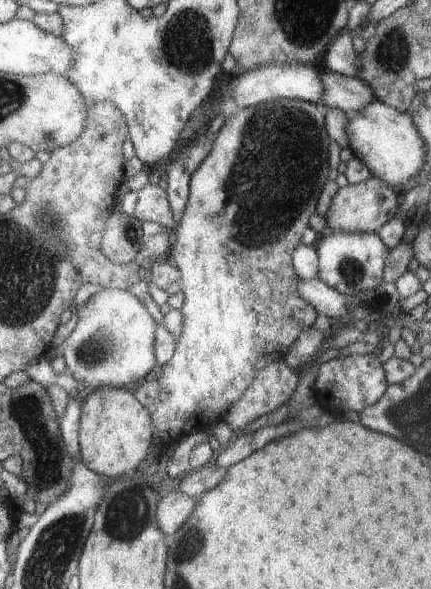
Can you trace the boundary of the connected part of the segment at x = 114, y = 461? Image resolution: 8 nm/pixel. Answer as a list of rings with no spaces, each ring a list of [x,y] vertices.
[[[98,387],[83,398],[77,434],[79,462],[88,470],[109,479],[133,475],[152,448],[150,416],[133,394],[123,387]]]

